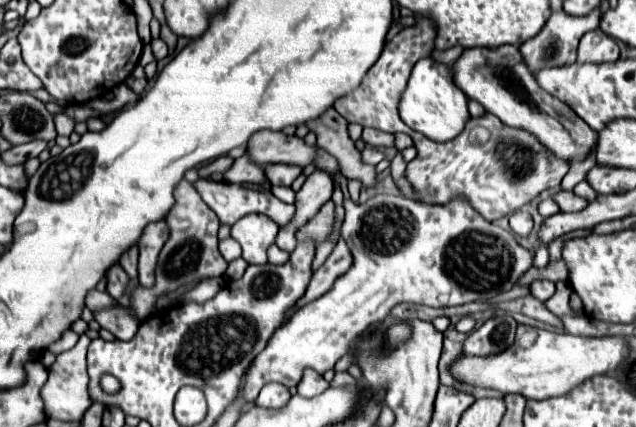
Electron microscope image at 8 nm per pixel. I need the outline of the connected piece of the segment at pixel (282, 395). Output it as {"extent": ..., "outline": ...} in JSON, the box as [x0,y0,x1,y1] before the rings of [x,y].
{"extent":[256,383,290,409],"outline":[[[268,383],[266,387],[262,387],[256,405],[266,407],[266,409],[278,409],[282,405],[286,405],[286,401],[290,399],[290,391],[284,385],[278,383]]]}

